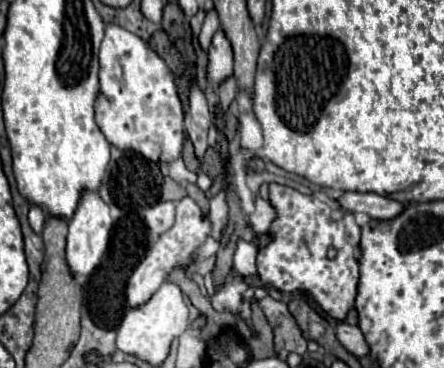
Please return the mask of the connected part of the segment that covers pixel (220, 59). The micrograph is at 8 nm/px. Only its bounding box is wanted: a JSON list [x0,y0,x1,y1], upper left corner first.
[208,30,232,88]

